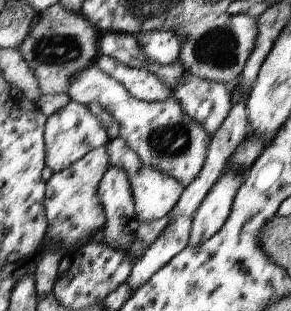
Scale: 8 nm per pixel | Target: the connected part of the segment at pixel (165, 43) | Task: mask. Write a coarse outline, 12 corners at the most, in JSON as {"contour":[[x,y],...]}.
{"contour":[[172,29],[139,33],[150,61],[164,65],[180,57]]}

